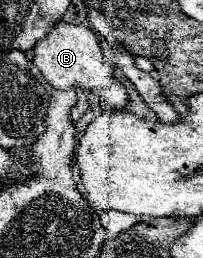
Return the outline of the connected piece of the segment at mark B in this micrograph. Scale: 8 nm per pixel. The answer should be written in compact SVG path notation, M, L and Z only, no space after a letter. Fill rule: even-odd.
M56 21L48 35L32 47L32 63L42 71L44 79L56 87L56 89L68 89L68 87L80 87L86 91L92 91L100 97L104 97L110 105L124 107L128 103L126 89L120 81L112 77L110 67L104 61L102 49L90 29L84 25L74 25L66 21Z

